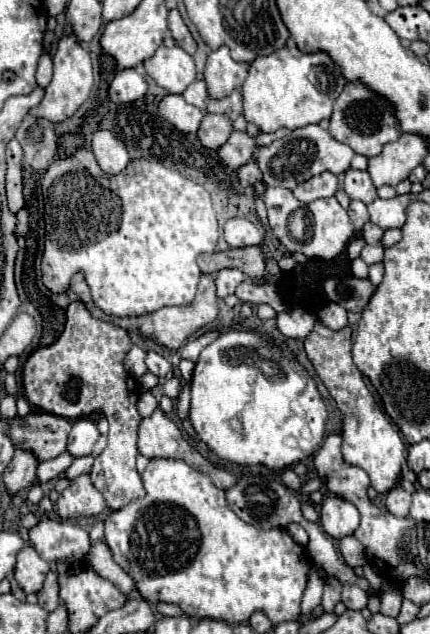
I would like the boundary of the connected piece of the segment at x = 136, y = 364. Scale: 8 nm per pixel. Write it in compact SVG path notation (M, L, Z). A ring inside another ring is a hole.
M132 346L132 348L128 350L128 354L126 354L124 368L126 368L128 374L132 374L134 378L140 378L142 374L148 372L148 368L146 368L146 364L144 364L144 356L146 356L146 352L144 352L142 348L138 348L138 346Z

